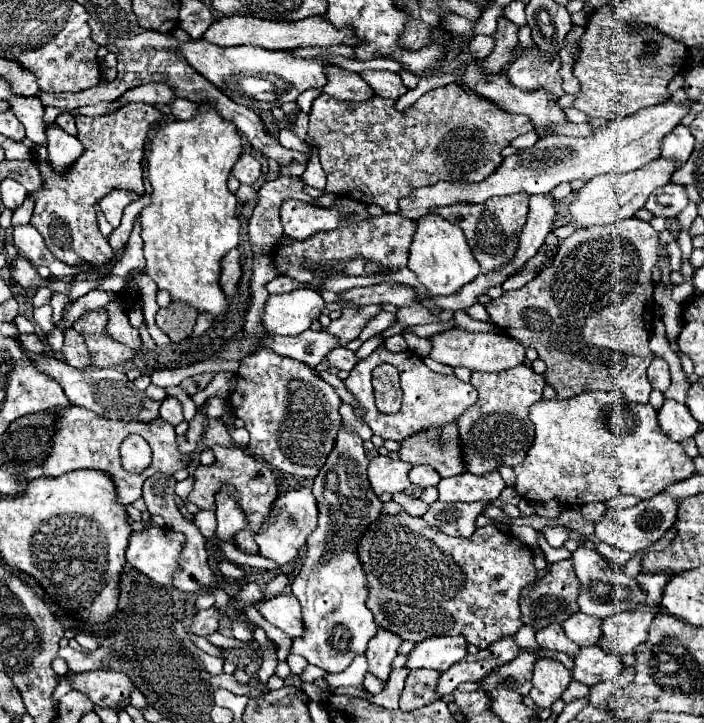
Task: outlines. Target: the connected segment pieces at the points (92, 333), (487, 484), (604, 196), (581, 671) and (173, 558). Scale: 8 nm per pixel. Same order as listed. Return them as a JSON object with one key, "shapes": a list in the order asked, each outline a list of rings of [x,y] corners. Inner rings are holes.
{"shapes":[[[[95,308],[85,312],[79,320],[73,322],[73,328],[83,336],[85,346],[91,354],[91,364],[95,368],[109,368],[121,362],[129,362],[135,358],[135,350],[117,344],[107,332],[109,312],[107,308]]],[[[489,472],[485,476],[459,474],[455,478],[445,478],[437,484],[439,500],[443,502],[477,502],[477,500],[495,500],[505,488],[499,472]]],[[[657,158],[651,164],[637,168],[633,172],[627,174],[603,174],[603,176],[595,176],[591,178],[581,190],[577,200],[569,206],[571,212],[571,224],[581,224],[581,226],[595,226],[595,224],[615,224],[619,220],[631,218],[637,210],[643,208],[645,200],[649,198],[649,194],[665,184],[671,182],[671,174],[677,170],[673,160],[667,158]]],[[[587,646],[581,648],[575,656],[575,670],[571,676],[577,682],[583,682],[587,686],[615,680],[623,672],[623,662],[619,656],[605,652],[601,646]]],[[[147,526],[145,530],[131,534],[129,546],[127,546],[127,562],[135,570],[139,570],[147,578],[151,578],[153,582],[163,584],[163,586],[171,586],[171,576],[177,570],[177,556],[179,556],[179,552],[183,548],[183,540],[185,540],[183,534],[171,532],[169,528]]]]}

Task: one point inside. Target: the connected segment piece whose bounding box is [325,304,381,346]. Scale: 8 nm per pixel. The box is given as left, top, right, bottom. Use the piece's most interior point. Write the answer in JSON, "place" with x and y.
{"place":[348,327]}

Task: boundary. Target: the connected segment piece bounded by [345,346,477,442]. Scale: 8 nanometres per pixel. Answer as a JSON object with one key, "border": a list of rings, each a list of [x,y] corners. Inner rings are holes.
{"border":[[[379,346],[371,356],[361,360],[349,372],[349,378],[345,380],[345,388],[359,402],[359,408],[363,410],[363,422],[373,430],[373,434],[381,436],[383,440],[395,440],[395,442],[401,442],[407,436],[411,436],[411,434],[415,434],[427,426],[441,426],[445,422],[451,422],[451,420],[459,418],[465,412],[465,408],[469,408],[471,404],[477,402],[477,390],[471,388],[469,382],[461,382],[455,374],[445,376],[445,374],[437,374],[437,372],[429,370],[415,352],[405,350],[405,352],[393,354],[393,352],[387,352],[385,346]],[[381,362],[393,364],[401,374],[403,404],[401,404],[401,410],[395,414],[381,414],[373,402],[371,370]]]}

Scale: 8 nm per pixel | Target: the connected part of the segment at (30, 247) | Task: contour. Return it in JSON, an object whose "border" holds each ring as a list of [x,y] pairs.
{"border":[[[31,224],[13,228],[13,244],[19,250],[19,254],[23,258],[27,258],[33,266],[47,266],[51,270],[53,278],[65,278],[69,274],[75,276],[73,268],[69,268],[53,258],[53,254],[49,252],[49,248],[43,242],[43,236],[39,236],[39,232]]]}

